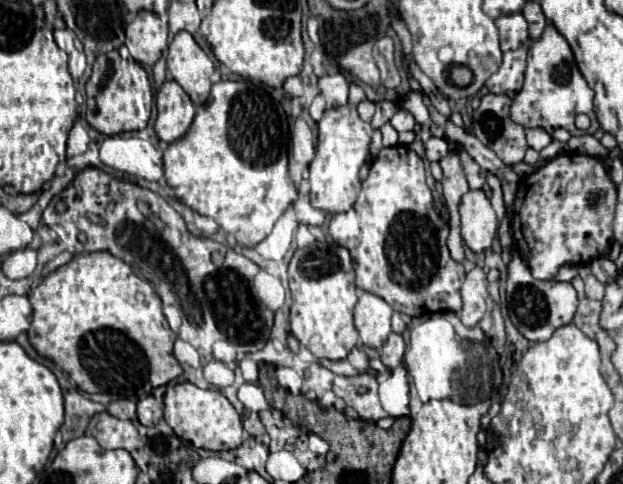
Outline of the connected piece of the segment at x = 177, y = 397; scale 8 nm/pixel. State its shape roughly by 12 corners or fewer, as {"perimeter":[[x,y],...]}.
{"perimeter":[[167,386],[165,422],[195,448],[243,442],[241,418],[219,390]]}

